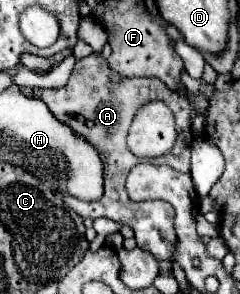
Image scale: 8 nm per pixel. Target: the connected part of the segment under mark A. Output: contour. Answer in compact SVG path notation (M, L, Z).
M93 53L91 57L85 57L81 61L75 63L73 71L71 71L71 79L67 85L59 87L59 89L33 89L33 97L43 99L47 103L47 107L53 111L53 115L59 117L61 123L69 125L75 133L79 133L81 137L85 137L87 141L91 141L95 145L95 149L99 151L103 165L105 165L105 195L95 203L87 203L87 201L77 201L75 197L63 195L63 201L75 209L75 213L79 213L81 217L89 217L89 219L99 219L99 217L107 217L113 219L121 225L129 225L135 231L135 241L141 249L147 249L153 253L155 259L171 259L173 249L175 249L175 233L173 233L173 207L165 201L131 201L129 195L125 193L125 179L127 173L133 165L137 165L141 159L135 157L127 145L125 145L125 137L127 137L127 129L135 117L135 113L159 99L163 103L167 103L175 115L175 129L177 129L177 141L173 145L173 149L169 153L165 153L163 157L155 157L151 159L151 163L159 163L159 165L169 165L177 171L189 171L189 135L191 133L191 115L193 115L193 107L189 97L181 97L175 91L171 91L163 81L159 79L139 79L139 77L123 77L123 83L115 85L109 81L109 73L105 63Z

